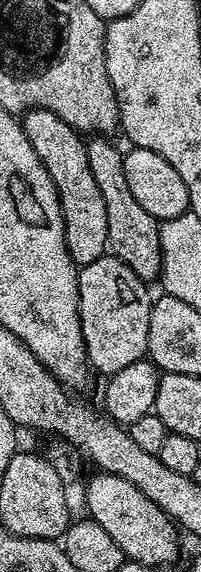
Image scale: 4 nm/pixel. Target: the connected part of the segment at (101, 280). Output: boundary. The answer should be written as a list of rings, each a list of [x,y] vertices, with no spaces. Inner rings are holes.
[[[113,253],[102,255],[96,261],[78,268],[78,312],[82,322],[82,336],[86,342],[86,357],[91,368],[94,367],[102,374],[109,377],[120,373],[132,365],[132,361],[147,358],[148,352],[148,317],[152,295],[146,292],[147,284],[124,261],[120,261]]]

